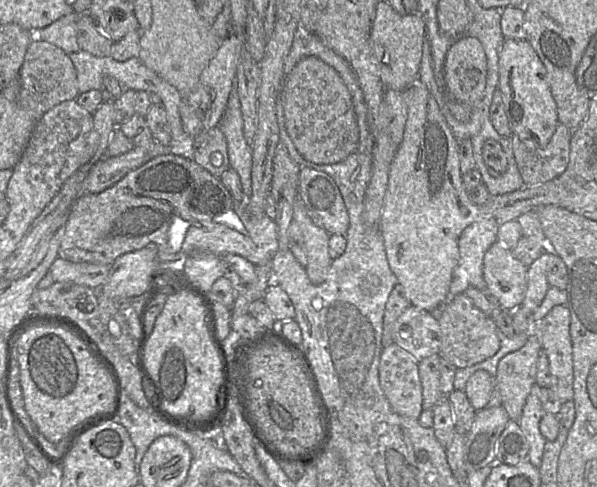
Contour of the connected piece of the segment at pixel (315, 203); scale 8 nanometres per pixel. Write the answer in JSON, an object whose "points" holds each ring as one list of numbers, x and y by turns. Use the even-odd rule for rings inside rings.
{"points":[[302,167,299,173,298,196,308,210,320,216,322,227,330,235,346,234,349,227,348,211,340,190,330,175,310,167]]}

